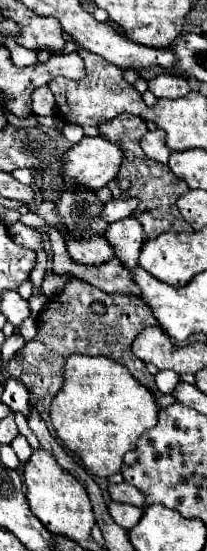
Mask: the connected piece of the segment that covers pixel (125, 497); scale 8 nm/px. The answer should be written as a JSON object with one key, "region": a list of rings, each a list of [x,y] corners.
{"region":[[[122,482],[122,484],[110,484],[108,486],[108,492],[112,496],[112,500],[116,502],[126,502],[126,504],[134,504],[138,508],[142,508],[146,504],[146,496],[144,492],[140,492],[138,488],[134,488],[132,484],[128,482]]]}

